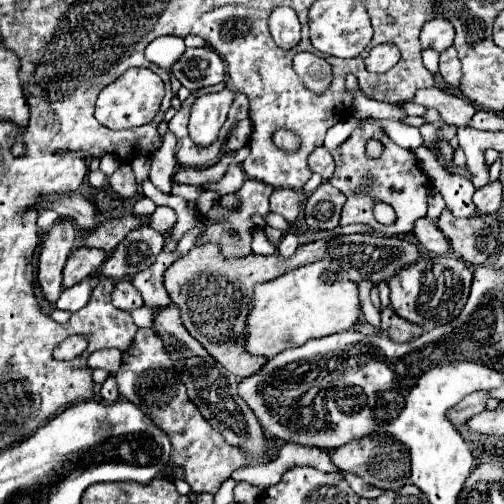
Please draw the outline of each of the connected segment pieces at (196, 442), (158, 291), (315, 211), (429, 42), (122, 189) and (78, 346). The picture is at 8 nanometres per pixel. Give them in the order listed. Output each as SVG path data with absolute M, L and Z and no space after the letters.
M139 328L135 332L133 344L123 352L121 368L115 374L119 394L137 404L163 432L167 432L173 446L169 464L181 466L185 470L185 482L193 488L193 492L215 494L221 482L227 480L233 470L247 466L247 458L237 448L229 446L223 436L207 424L197 406L189 402L179 374L171 368L173 362L165 352L163 342L151 328Z
M161 252L151 268L147 268L135 274L135 278L131 278L131 284L139 290L139 294L143 296L143 302L151 308L159 308L171 302L165 286L163 286L163 272L175 262L173 252Z
M323 182L305 202L305 218L313 230L335 230L341 214L341 204L345 194L333 188L329 182Z
M437 12L421 28L421 46L443 52L453 44L453 36L455 36L455 30L451 20L443 12Z
M123 164L119 166L113 176L109 178L109 186L111 190L121 196L121 198L131 198L135 196L135 176L133 176L133 170L129 164Z
M71 336L71 338L63 340L63 342L55 348L53 356L59 358L59 360L73 360L73 358L79 356L85 348L87 348L87 342L85 342L83 336Z

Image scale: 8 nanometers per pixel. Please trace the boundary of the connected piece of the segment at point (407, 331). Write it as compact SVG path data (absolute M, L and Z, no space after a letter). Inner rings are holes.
M383 308L381 310L381 328L395 342L407 342L407 340L413 340L413 338L417 338L417 336L423 334L423 328L421 326L411 324L405 318L397 316L393 312L393 308Z

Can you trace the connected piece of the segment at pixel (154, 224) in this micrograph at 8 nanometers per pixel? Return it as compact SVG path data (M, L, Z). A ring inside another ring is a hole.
M159 206L153 214L151 214L151 220L149 220L149 226L161 234L165 234L169 228L173 228L175 224L175 212L167 206Z

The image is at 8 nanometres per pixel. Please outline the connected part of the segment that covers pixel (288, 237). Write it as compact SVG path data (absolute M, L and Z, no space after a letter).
M287 232L287 234L283 236L283 240L281 240L281 244L277 246L277 252L279 252L281 256L291 256L291 254L297 250L297 246L299 246L297 236L295 236L293 232Z

